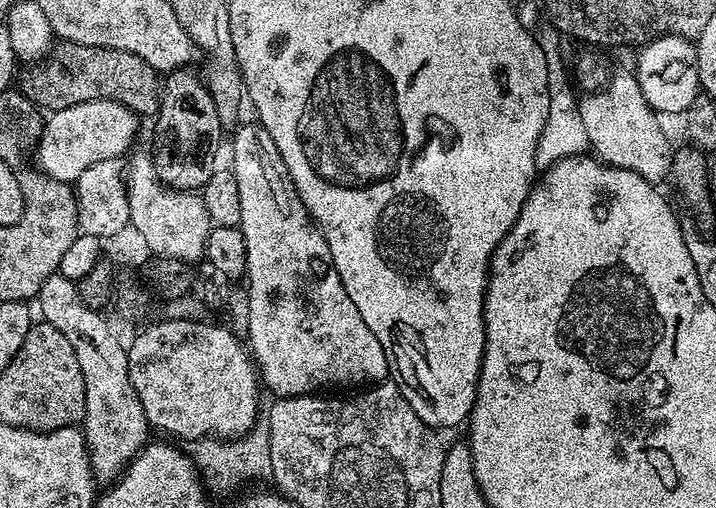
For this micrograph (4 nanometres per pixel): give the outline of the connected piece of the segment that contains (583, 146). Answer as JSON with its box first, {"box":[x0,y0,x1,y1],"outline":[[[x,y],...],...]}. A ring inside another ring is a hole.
{"box":[536,23,590,170],"outline":[[[541,23],[538,39],[542,46],[542,54],[546,58],[546,70],[548,71],[548,85],[550,86],[550,114],[546,114],[546,126],[538,138],[536,147],[537,169],[547,170],[558,161],[571,156],[583,156],[589,151],[590,145],[586,126],[582,122],[582,110],[578,99],[577,89],[570,79],[569,71],[564,70],[564,64],[560,61],[560,43],[562,37],[551,24]]]}

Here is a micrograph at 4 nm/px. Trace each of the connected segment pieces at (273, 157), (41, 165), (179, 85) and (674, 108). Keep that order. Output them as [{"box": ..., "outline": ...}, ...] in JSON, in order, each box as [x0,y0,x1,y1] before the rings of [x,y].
[{"box":[230,122,390,398],"outline":[[[251,122],[252,124],[244,124],[236,132],[236,137],[232,140],[232,164],[230,163],[230,171],[234,174],[234,178],[238,182],[238,202],[242,205],[242,218],[238,225],[242,238],[246,242],[246,287],[248,289],[248,331],[246,333],[246,344],[250,349],[250,355],[256,361],[256,367],[260,373],[260,378],[265,389],[268,388],[273,393],[273,397],[279,398],[282,396],[311,396],[313,394],[323,393],[323,388],[352,388],[348,390],[356,390],[364,385],[374,385],[389,379],[390,373],[388,370],[388,363],[386,362],[386,350],[382,350],[382,342],[378,342],[378,338],[374,338],[374,330],[370,330],[370,326],[366,326],[366,322],[362,322],[362,314],[358,314],[358,310],[354,306],[354,302],[350,302],[350,294],[346,294],[346,286],[342,286],[338,270],[334,270],[334,262],[330,254],[330,246],[326,242],[326,238],[316,227],[315,220],[308,215],[306,206],[302,202],[302,198],[298,194],[298,190],[294,186],[294,182],[290,178],[290,170],[286,170],[286,162],[282,162],[282,154],[278,154],[278,146],[274,146],[274,138],[270,138],[270,134],[266,134],[266,130],[258,122]]]},{"box":[34,99,138,184],"outline":[[[112,99],[75,103],[74,106],[55,109],[49,116],[41,127],[34,149],[37,167],[56,181],[71,184],[95,163],[123,157],[131,149],[138,123],[136,113]]]},{"box":[150,66,222,192],"outline":[[[185,66],[167,73],[162,80],[160,110],[154,117],[156,137],[152,140],[150,155],[156,167],[156,179],[167,188],[177,188],[183,192],[203,189],[214,170],[212,155],[216,152],[216,139],[220,136],[222,125],[214,98],[207,83]]]},{"box":[634,34,700,115],"outline":[[[667,34],[653,37],[639,49],[634,75],[639,82],[643,97],[658,114],[683,115],[688,106],[700,94],[700,79],[697,74],[695,45],[687,38]]]}]

